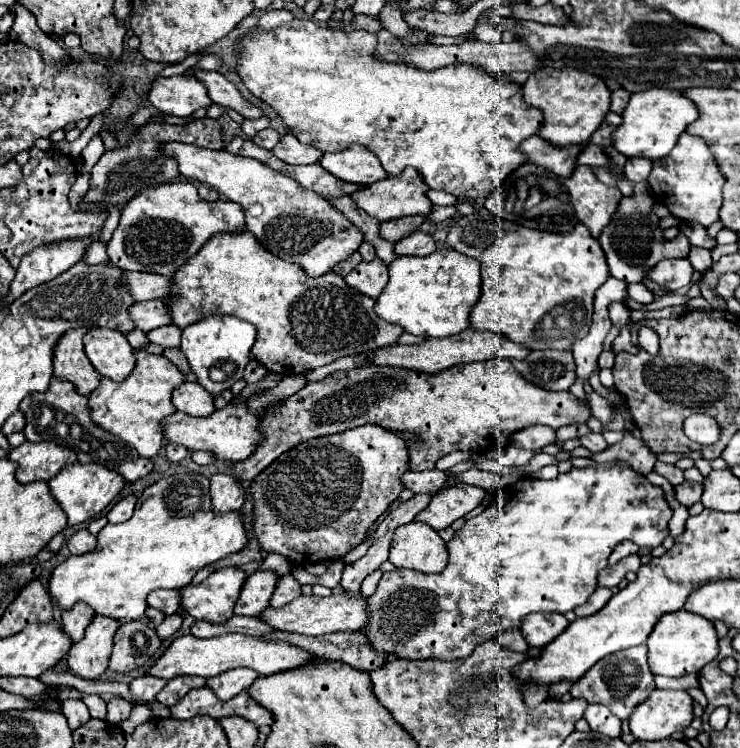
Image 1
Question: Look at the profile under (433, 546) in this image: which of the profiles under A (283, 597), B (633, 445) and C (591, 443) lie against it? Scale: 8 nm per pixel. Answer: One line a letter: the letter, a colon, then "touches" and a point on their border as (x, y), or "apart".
A: apart
B: apart
C: apart

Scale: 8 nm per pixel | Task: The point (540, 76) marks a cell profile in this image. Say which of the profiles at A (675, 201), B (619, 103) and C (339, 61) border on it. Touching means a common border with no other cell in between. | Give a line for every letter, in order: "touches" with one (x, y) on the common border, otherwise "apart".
A: apart
B: touches (610, 100)
C: touches (533, 106)

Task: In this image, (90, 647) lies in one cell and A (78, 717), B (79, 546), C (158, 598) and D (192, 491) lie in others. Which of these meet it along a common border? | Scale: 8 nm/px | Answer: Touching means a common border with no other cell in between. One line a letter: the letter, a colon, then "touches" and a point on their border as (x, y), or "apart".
A: apart
B: apart
C: apart
D: touches (109, 617)

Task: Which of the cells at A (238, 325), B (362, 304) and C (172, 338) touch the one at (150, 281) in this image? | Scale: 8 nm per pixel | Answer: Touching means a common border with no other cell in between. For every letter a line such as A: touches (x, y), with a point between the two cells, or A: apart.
A: apart
B: touches (170, 287)
C: apart

